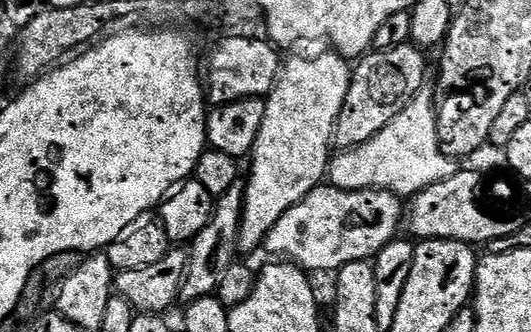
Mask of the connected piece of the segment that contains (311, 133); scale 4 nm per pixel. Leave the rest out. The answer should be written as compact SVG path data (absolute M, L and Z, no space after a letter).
M337 52L319 58L294 58L285 63L278 83L265 99L264 124L248 155L250 179L245 179L239 251L254 250L265 243L276 220L308 192L323 185L332 161L334 125L348 96L352 66Z

